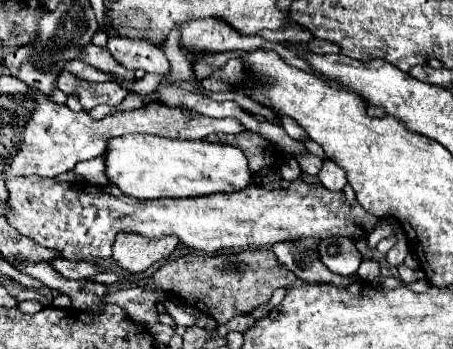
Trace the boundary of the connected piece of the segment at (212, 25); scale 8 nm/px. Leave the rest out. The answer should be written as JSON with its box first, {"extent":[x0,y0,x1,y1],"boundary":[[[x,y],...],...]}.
{"extent":[179,18,315,74],"boundary":[[[205,18],[205,20],[191,20],[191,22],[185,22],[185,24],[179,24],[181,28],[181,46],[185,50],[191,50],[191,52],[201,52],[201,50],[209,50],[209,52],[225,52],[225,50],[247,50],[247,52],[253,52],[253,50],[273,50],[277,52],[289,66],[295,66],[299,70],[305,70],[309,74],[315,74],[313,68],[307,64],[305,58],[301,56],[295,56],[285,44],[279,44],[279,42],[269,42],[261,36],[243,36],[239,34],[233,26],[227,26],[227,22],[219,20],[219,18]]]}

